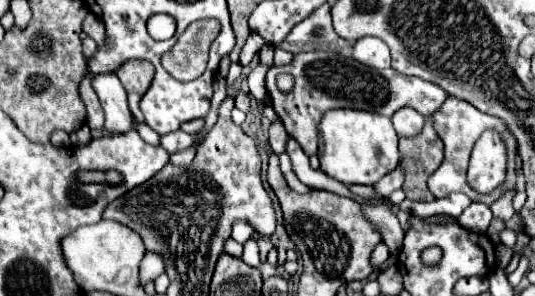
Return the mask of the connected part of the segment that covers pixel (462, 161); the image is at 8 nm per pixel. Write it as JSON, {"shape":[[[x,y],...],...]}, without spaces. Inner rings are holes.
{"shape":[[[449,96],[443,106],[433,114],[433,124],[437,128],[437,134],[441,136],[443,144],[445,144],[445,160],[443,164],[429,176],[429,190],[433,192],[435,198],[445,198],[449,196],[451,192],[463,192],[467,194],[473,202],[483,202],[483,204],[493,204],[499,196],[501,196],[501,190],[507,192],[507,190],[513,190],[515,188],[515,156],[517,156],[517,140],[515,136],[511,134],[511,130],[507,128],[507,124],[501,120],[501,118],[493,118],[489,114],[483,114],[479,112],[475,106],[471,106],[469,102],[463,102],[463,100],[457,100],[453,96]],[[487,128],[497,128],[501,132],[501,136],[505,136],[505,142],[507,142],[507,148],[509,148],[509,172],[507,172],[507,182],[497,188],[497,192],[489,194],[489,196],[481,196],[479,192],[471,192],[467,180],[465,180],[465,172],[467,172],[467,164],[469,164],[469,156],[471,156],[471,148],[473,144],[477,142],[477,138],[481,136],[483,130]]]}

